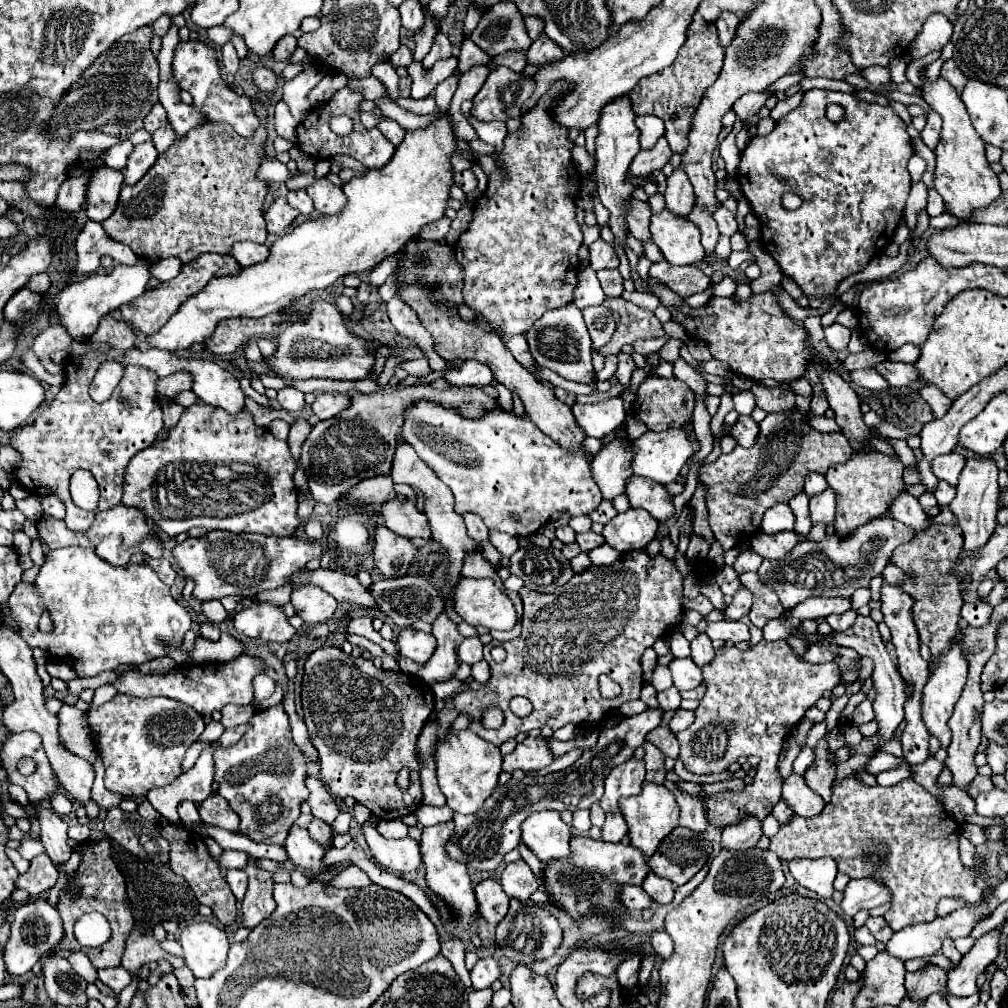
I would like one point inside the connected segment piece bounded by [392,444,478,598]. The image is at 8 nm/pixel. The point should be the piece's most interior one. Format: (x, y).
(448, 528)

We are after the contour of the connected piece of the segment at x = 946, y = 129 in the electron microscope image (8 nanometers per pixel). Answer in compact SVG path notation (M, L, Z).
M922 70L922 80L924 80L920 88L922 100L926 100L930 108L942 116L942 136L936 148L934 190L944 198L946 212L954 214L962 222L970 216L972 210L994 202L1002 190L998 184L998 176L990 170L990 164L984 154L984 142L974 132L974 126L970 122L966 106L962 104L960 94L954 90L954 86L946 84L942 76L936 82L928 80L926 70Z

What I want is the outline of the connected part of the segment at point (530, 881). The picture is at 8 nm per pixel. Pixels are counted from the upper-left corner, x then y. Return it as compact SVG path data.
M522 858L506 866L500 882L502 882L504 890L508 892L508 896L516 898L520 902L526 902L530 898L530 894L540 888L538 878L534 876L530 866Z

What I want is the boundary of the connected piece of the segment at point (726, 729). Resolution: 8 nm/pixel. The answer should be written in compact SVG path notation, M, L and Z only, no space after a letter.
M760 640L748 650L736 646L718 648L716 658L702 668L702 676L706 694L694 712L696 720L678 732L680 760L684 768L694 774L712 774L726 770L732 762L738 762L738 758L756 754L760 764L752 786L744 788L744 792L734 792L734 796L714 794L708 822L726 828L726 824L734 824L738 816L754 814L764 818L780 800L782 778L776 764L784 740L790 736L794 724L802 720L804 712L822 698L824 690L832 690L840 684L842 668L836 662L804 662L786 640Z

